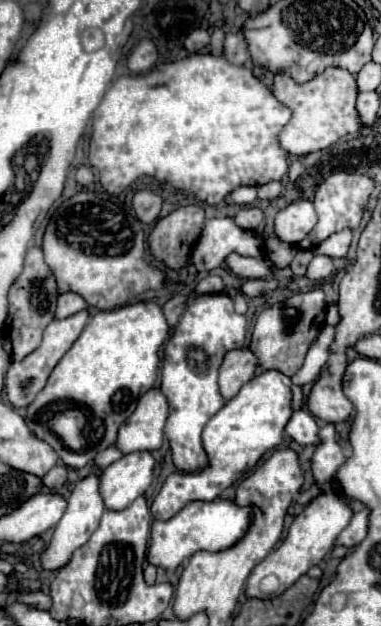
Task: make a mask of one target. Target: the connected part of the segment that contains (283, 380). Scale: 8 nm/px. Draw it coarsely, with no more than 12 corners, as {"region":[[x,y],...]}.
{"region":[[267,370],[205,424],[207,466],[173,472],[151,504],[169,520],[213,500],[283,442],[289,376]]}

